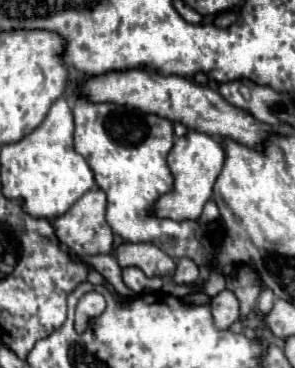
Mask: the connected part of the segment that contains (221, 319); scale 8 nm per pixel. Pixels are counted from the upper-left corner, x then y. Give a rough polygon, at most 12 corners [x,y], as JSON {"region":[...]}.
{"region":[[224,289],[210,299],[218,329],[238,321],[238,299]]}

